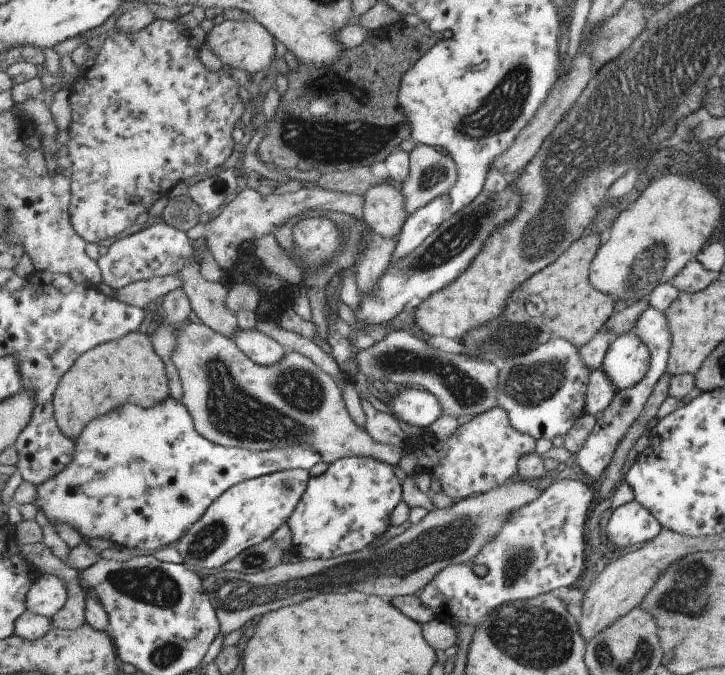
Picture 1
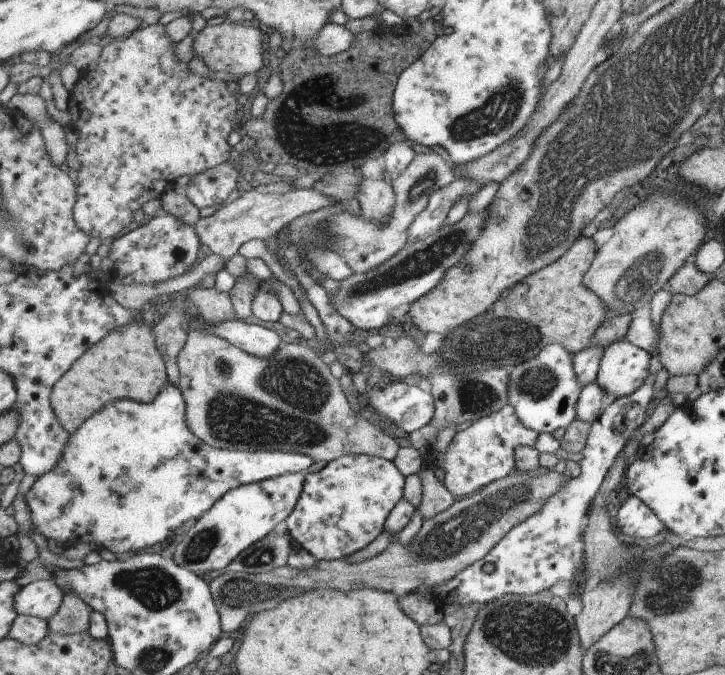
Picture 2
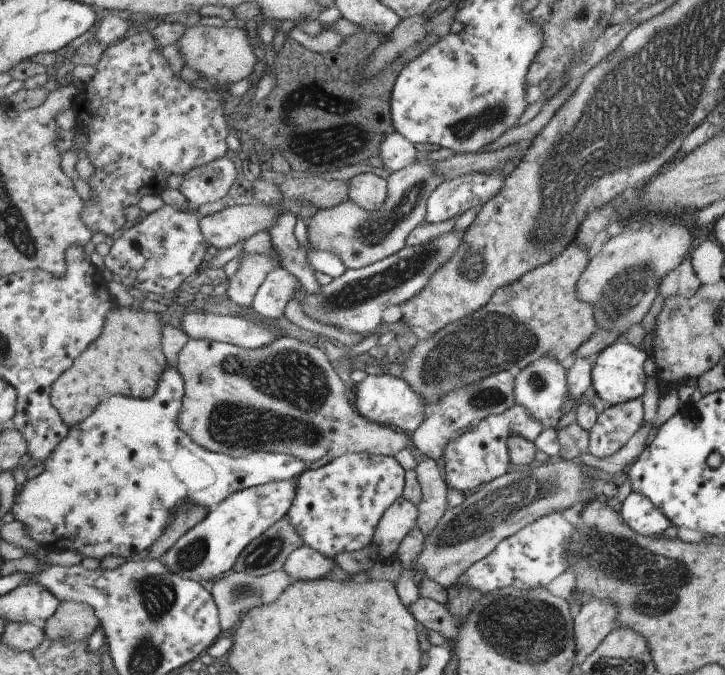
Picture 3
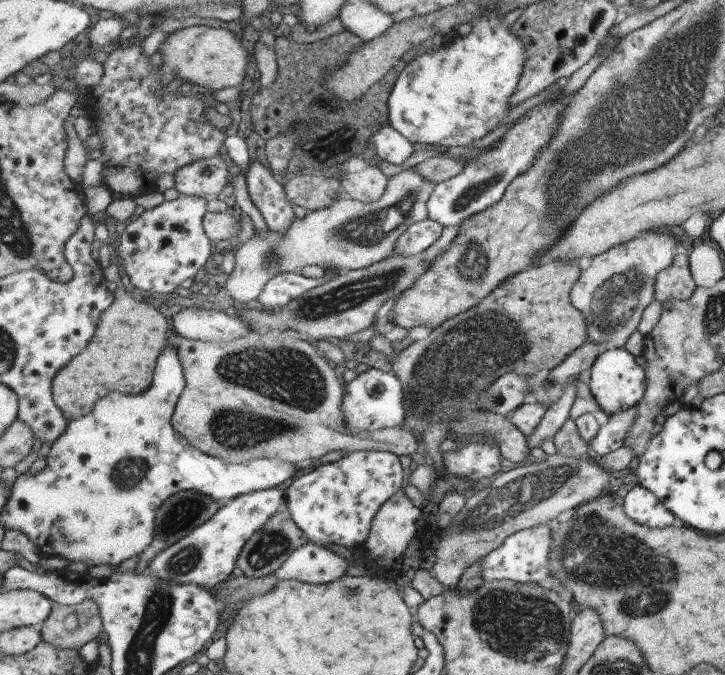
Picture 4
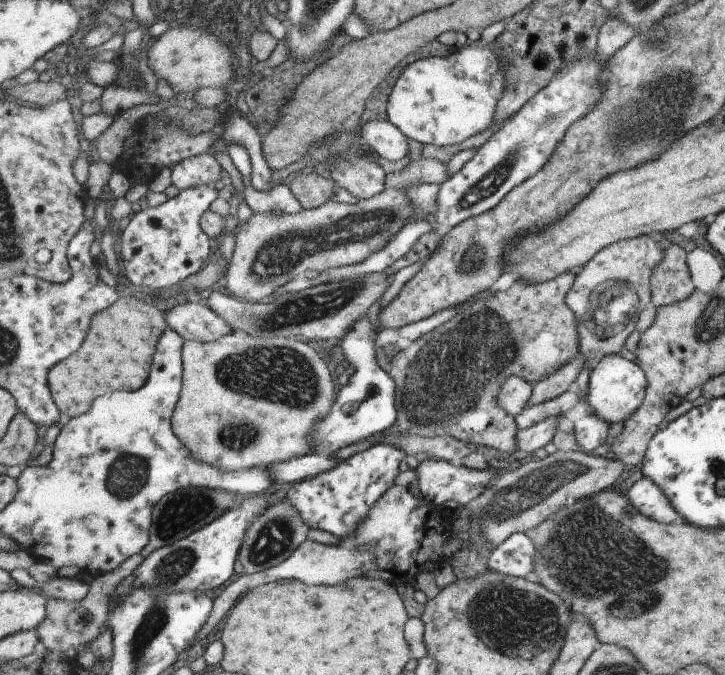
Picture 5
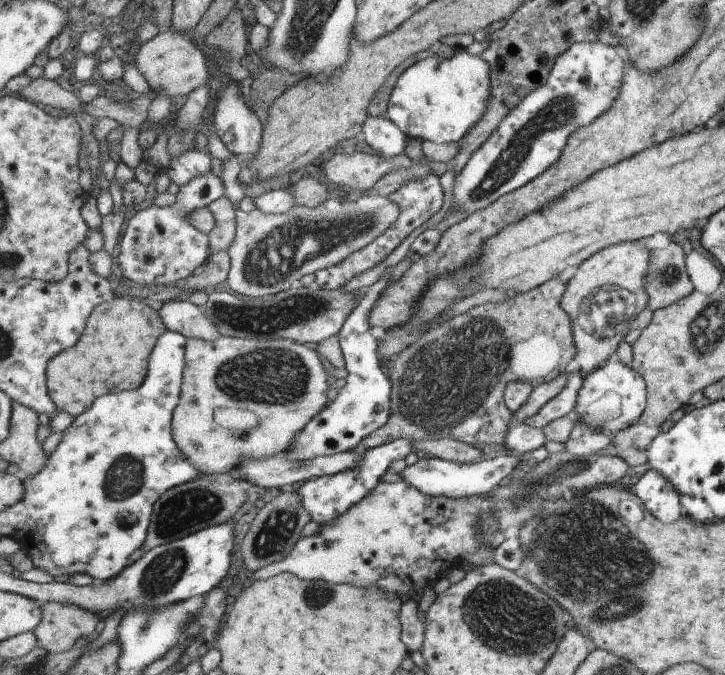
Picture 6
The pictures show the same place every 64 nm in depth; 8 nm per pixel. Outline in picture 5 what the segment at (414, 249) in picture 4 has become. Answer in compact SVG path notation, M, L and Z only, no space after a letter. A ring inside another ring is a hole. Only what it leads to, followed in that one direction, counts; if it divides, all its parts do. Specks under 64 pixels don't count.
M428 220L408 224L399 230L399 234L385 248L382 248L379 252L375 252L375 254L371 254L371 258L367 258L365 262L353 264L353 266L327 268L327 270L323 270L315 279L311 280L305 277L297 277L293 282L287 282L285 286L277 288L274 296L279 298L279 296L285 296L287 292L301 292L301 290L323 284L327 281L338 282L357 277L363 273L381 272L385 267L405 255L420 235L442 230L437 224L433 224Z

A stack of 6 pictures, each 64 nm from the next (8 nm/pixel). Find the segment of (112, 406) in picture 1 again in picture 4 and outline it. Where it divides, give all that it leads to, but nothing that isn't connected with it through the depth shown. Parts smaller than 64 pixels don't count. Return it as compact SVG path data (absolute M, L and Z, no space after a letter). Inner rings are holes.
M110 259L109 265L103 269L103 275L107 282L113 283L113 292L115 294L115 300L110 308L103 312L101 320L99 320L99 326L97 333L87 348L74 357L73 360L65 368L61 368L53 380L52 393L54 396L55 404L62 409L66 418L70 421L82 418L91 414L94 411L95 404L113 394L113 392L121 392L123 394L141 394L151 388L153 384L153 374L155 374L155 368L157 368L157 360L165 348L165 342L167 340L167 333L171 329L169 326L170 315L162 308L155 308L149 303L145 303L133 296L130 296L119 280L118 267L114 259Z

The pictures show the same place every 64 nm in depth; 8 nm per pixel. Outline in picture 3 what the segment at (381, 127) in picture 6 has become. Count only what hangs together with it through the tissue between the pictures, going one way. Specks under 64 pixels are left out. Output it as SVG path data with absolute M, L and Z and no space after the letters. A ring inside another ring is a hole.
M396 131L387 134L387 138L381 144L379 156L387 168L400 171L415 162L415 158L421 153L420 150L421 147L413 146L408 138Z

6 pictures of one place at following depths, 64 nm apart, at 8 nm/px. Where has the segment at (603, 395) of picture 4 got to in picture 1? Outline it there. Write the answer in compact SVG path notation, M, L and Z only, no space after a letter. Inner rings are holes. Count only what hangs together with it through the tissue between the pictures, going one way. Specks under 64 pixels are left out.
M631 331L613 339L602 367L617 392L623 392L645 380L651 361L651 349Z

